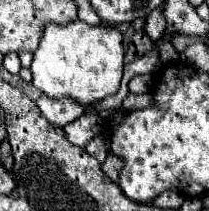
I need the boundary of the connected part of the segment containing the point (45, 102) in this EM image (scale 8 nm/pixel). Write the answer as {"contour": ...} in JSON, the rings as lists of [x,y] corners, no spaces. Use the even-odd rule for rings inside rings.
{"contour":[[[44,94],[36,100],[36,106],[42,110],[48,122],[60,128],[74,122],[76,118],[84,114],[84,108],[78,106],[78,102],[70,102],[70,98],[50,98]]]}

